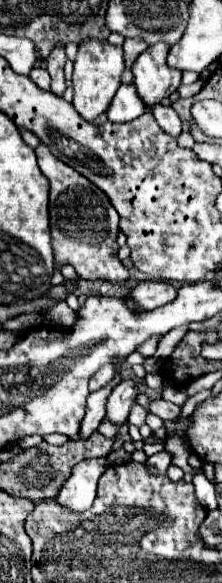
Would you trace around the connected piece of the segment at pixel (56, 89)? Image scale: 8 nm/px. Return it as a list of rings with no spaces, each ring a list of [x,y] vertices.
[[[56,46],[54,52],[46,58],[46,70],[52,78],[50,84],[50,92],[54,92],[56,96],[62,96],[66,86],[64,86],[64,62],[66,62],[66,54],[64,54],[64,46]]]

